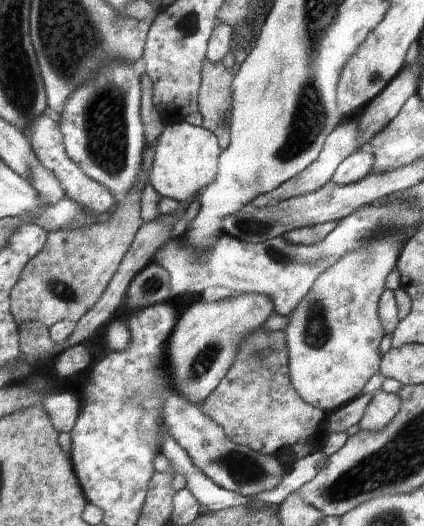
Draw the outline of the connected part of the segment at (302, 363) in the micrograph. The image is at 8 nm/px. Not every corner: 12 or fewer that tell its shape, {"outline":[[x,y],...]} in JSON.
{"outline":[[401,239],[349,251],[291,315],[290,377],[339,410],[379,371]]}

